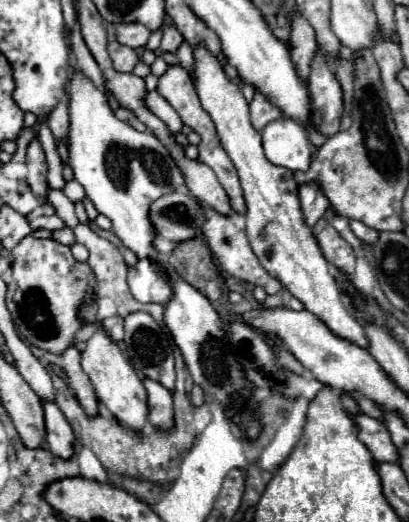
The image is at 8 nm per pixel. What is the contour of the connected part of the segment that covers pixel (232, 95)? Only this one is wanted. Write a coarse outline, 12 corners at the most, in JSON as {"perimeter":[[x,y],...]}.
{"perimeter":[[194,49],[196,91],[232,159],[262,267],[332,333],[368,347],[272,165],[248,101]]}

